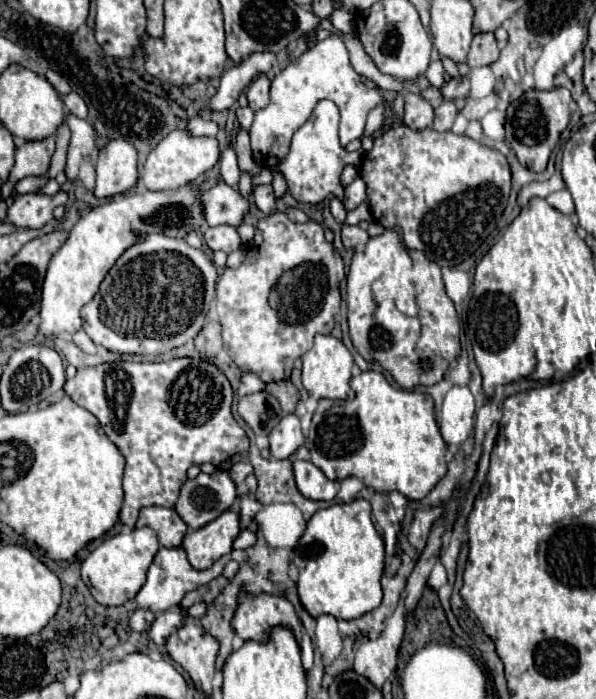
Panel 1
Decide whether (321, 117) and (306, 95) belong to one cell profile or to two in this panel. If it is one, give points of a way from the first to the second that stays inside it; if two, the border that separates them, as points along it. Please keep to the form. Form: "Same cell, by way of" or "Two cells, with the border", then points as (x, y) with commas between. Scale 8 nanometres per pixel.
Two cells, with the border (277, 167), (288, 155), (293, 135), (310, 119), (314, 108), (322, 100), (331, 100), (340, 111), (340, 141), (341, 145), (345, 147)

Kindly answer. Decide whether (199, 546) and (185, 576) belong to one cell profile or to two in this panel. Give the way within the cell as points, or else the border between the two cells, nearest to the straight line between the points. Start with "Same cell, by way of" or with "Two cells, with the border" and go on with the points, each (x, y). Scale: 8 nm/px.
Two cells, with the border (182, 545), (186, 551), (190, 566), (194, 570), (199, 571), (211, 568), (214, 562), (230, 553)

